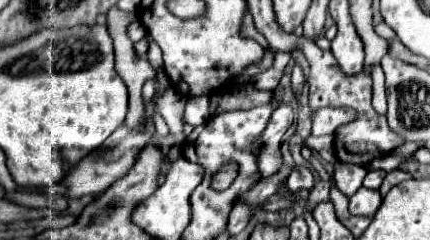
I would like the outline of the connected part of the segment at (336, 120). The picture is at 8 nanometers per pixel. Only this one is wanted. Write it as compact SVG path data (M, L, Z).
M319 108L311 112L313 136L335 134L341 124L357 120L357 112L353 108Z

